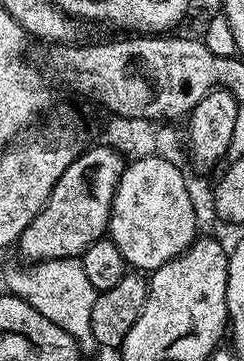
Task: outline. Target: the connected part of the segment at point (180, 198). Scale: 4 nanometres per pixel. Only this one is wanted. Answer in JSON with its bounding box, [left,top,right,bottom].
[106,156,198,272]

